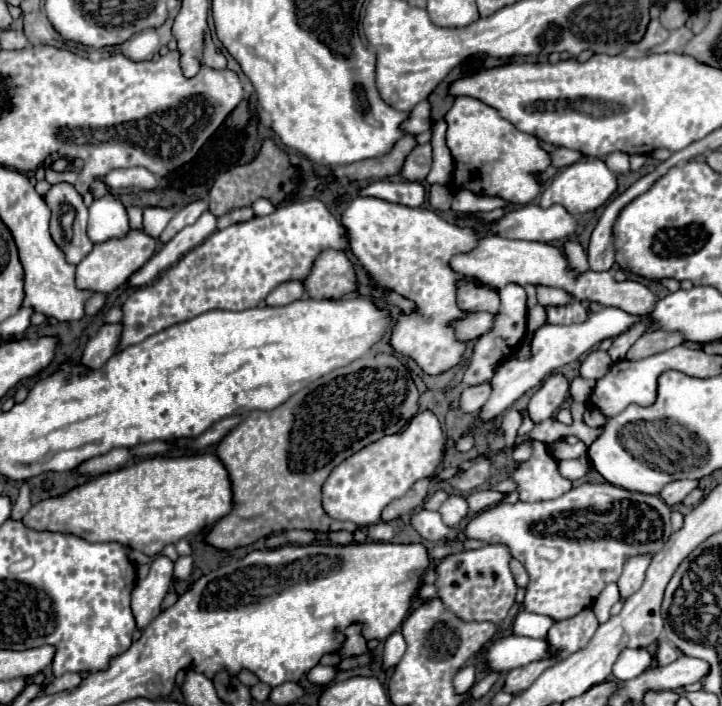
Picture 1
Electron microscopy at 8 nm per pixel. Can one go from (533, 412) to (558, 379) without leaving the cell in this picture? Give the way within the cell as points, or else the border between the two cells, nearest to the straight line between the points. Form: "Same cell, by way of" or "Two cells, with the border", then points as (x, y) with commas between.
Same cell, by way of (543, 395)

